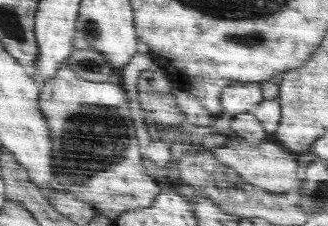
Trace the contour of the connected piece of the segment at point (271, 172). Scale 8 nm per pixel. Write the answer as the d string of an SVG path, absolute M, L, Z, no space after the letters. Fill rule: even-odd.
M229 136L228 141L214 148L212 153L227 167L237 172L243 181L264 190L285 194L289 191L299 192L299 189L304 188L301 187L301 180L297 178L297 158L293 156L293 152L285 150L271 139L253 146L245 142L245 139L236 140Z

